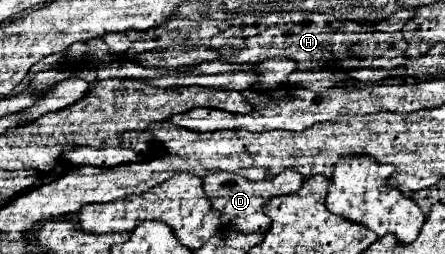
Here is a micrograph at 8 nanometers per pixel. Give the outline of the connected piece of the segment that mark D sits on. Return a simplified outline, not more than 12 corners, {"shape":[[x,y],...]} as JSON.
{"shape":[[286,170],[252,182],[238,174],[204,176],[224,228],[268,232],[268,198],[292,194],[304,176]]}

